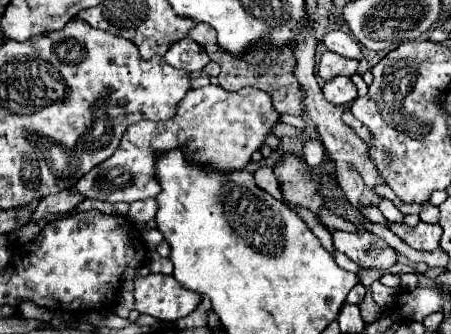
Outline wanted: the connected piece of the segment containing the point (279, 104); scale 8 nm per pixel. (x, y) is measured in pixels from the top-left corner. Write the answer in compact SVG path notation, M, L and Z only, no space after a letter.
M195 24L187 36L191 40L195 40L199 46L203 46L207 56L221 66L221 74L217 76L217 80L219 80L219 86L225 88L227 92L235 92L235 90L241 90L245 86L253 86L253 88L259 88L263 92L269 92L269 96L273 98L273 108L279 114L301 116L305 112L303 90L301 90L301 86L299 86L299 82L295 80L295 74L293 74L295 58L293 58L291 48L283 48L283 50L261 50L261 48L257 48L255 52L249 52L249 54L237 58L237 56L231 56L229 52L225 52L223 48L219 48L213 28L207 26L207 24Z

